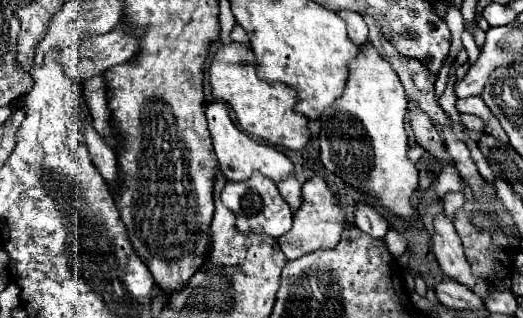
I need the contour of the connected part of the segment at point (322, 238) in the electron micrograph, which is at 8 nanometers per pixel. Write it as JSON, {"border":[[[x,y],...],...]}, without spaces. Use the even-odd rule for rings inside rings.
{"border":[[[311,178],[303,184],[303,208],[299,208],[299,212],[293,214],[293,228],[279,238],[279,246],[287,256],[287,260],[295,260],[317,250],[335,248],[345,228],[347,228],[347,214],[343,206],[337,202],[337,196],[331,192],[331,188],[323,178]]]}

